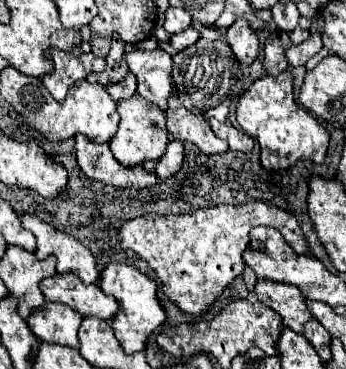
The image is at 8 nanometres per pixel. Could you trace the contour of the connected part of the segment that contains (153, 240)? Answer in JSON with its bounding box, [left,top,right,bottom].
[120,201,308,315]

